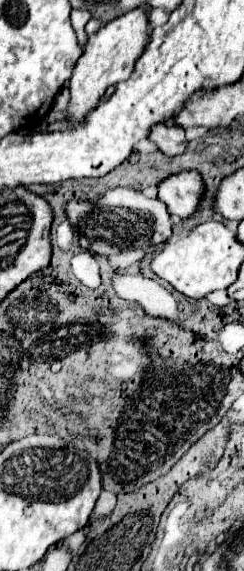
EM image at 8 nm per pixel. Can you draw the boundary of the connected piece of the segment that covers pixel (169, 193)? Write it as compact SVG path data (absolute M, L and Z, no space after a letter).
M196 170L168 176L158 184L158 198L166 202L168 212L180 218L192 218L204 200L204 182Z

